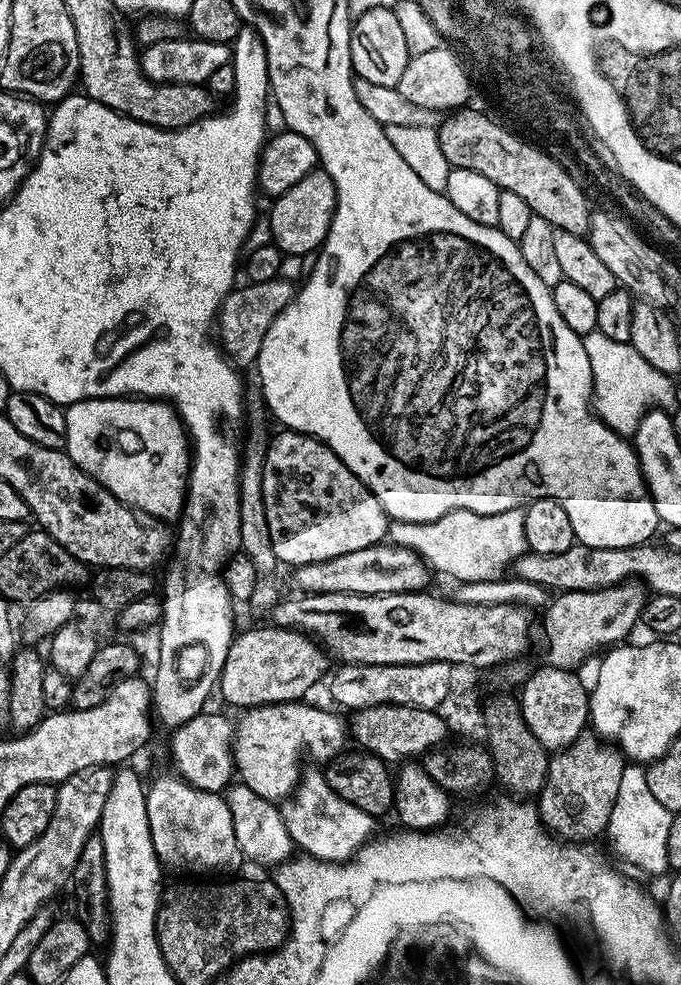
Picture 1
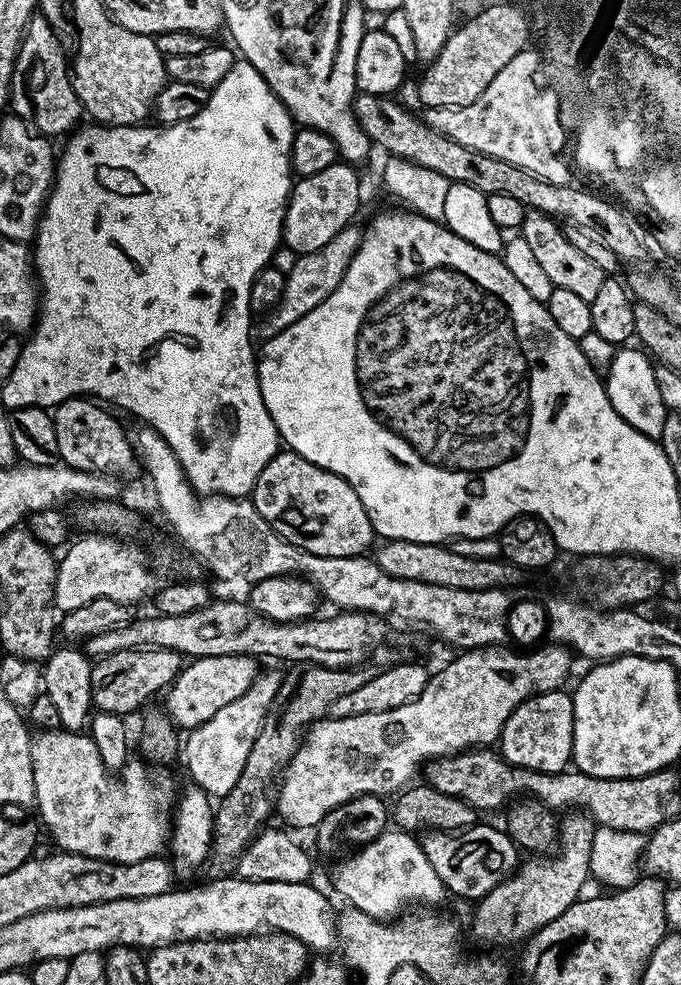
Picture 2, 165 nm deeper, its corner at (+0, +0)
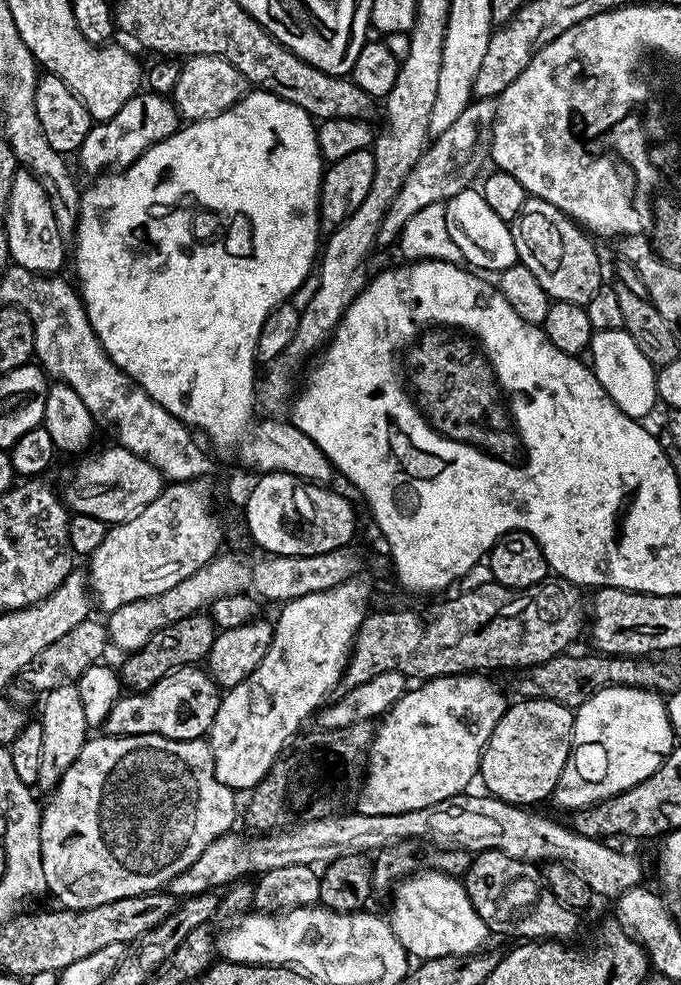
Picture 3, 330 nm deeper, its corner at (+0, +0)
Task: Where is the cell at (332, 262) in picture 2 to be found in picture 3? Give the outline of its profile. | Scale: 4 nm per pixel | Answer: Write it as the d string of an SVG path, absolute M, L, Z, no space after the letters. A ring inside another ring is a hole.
M476 98L468 104L466 110L462 112L458 122L450 126L440 136L435 137L434 142L429 143L424 149L422 158L410 170L402 190L390 202L388 212L382 218L380 229L376 235L377 245L383 246L397 239L400 231L406 226L406 222L422 206L431 204L444 204L458 195L458 193L473 187L472 179L476 176L476 171L480 168L480 163L486 160L486 132L479 128L479 124L491 126L496 120L497 101L492 98Z

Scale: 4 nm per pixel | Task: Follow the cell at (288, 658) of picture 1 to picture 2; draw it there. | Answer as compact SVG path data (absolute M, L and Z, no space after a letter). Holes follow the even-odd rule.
M202 656L185 663L166 692L172 723L177 729L191 730L214 718L222 706L230 706L234 698L242 698L252 688L258 675L256 664L258 660L254 656Z

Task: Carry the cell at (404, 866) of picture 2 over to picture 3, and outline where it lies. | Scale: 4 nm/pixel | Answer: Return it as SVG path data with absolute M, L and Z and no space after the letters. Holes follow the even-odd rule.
M417 870L395 885L390 923L398 942L402 942L409 957L417 961L433 960L439 956L470 956L490 939L486 922L478 918L463 883L443 872Z

